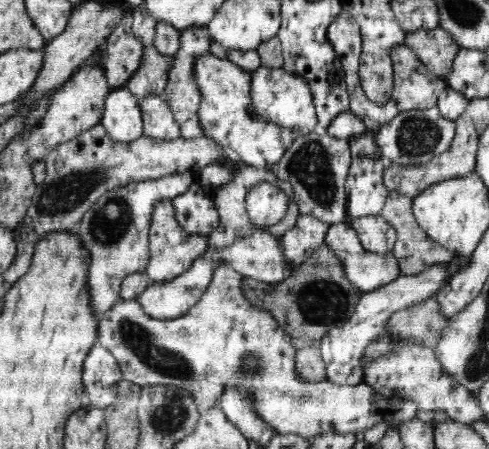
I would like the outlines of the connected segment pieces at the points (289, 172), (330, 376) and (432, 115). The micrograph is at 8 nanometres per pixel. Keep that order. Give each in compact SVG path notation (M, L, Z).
M315 131L307 135L295 136L290 148L282 155L282 158L272 167L270 171L276 175L281 182L290 182L293 188L292 203L298 207L300 214L309 214L322 220L329 225L340 224L348 220L346 212L347 191L345 182L351 164L350 144L346 139L324 134L320 136Z
M458 255L451 260L450 266L434 264L432 268L416 276L400 275L394 282L378 288L374 292L364 293L358 302L352 317L344 326L333 329L323 337L320 345L322 360L324 360L325 380L332 384L356 386L363 382L363 366L361 359L370 342L385 334L386 323L392 314L411 308L413 305L434 297L448 285L454 277L463 272L470 263L470 255Z
M436 105L419 111L399 112L390 122L375 132L375 143L388 162L417 166L446 152L452 144L455 132L455 121L446 120Z

